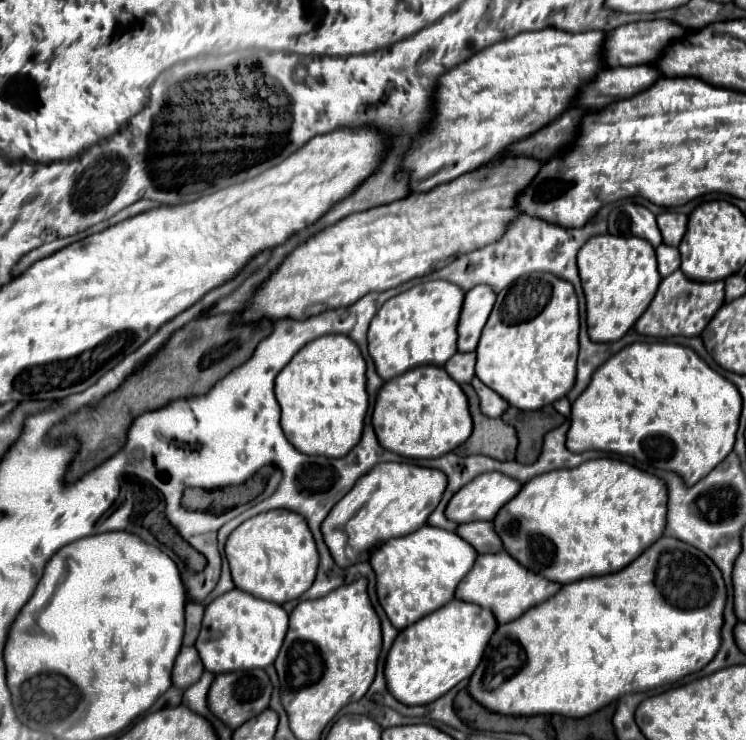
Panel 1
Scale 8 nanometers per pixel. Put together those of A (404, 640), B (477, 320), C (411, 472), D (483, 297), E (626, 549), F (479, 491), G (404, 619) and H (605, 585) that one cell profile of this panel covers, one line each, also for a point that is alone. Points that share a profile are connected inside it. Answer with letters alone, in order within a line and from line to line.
A
B D
C
E
F
G
H

